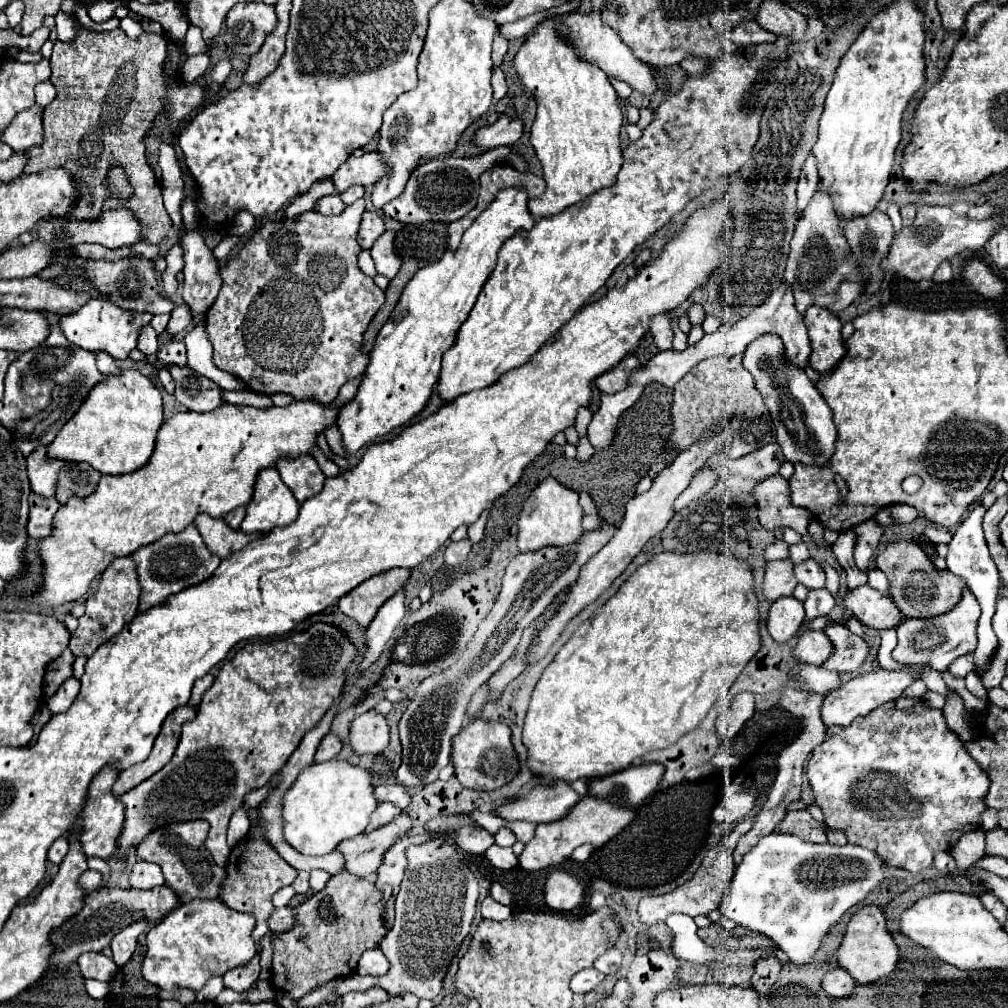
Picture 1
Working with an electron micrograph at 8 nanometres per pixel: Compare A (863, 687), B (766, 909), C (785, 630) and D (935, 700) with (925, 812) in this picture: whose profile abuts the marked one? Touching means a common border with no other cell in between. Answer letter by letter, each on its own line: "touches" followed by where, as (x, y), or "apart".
A: touches (861, 716)
B: touches (869, 849)
C: apart
D: touches (930, 707)

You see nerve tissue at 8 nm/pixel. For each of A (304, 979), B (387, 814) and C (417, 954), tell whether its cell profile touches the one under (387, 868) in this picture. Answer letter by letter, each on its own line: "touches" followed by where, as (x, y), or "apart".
A: touches (376, 885)
B: apart
C: touches (422, 843)

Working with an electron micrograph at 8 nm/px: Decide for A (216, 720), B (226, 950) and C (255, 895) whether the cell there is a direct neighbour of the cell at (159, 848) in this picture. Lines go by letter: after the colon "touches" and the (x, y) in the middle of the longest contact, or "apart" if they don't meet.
A: touches (187, 821)
B: touches (199, 898)
C: touches (221, 882)

